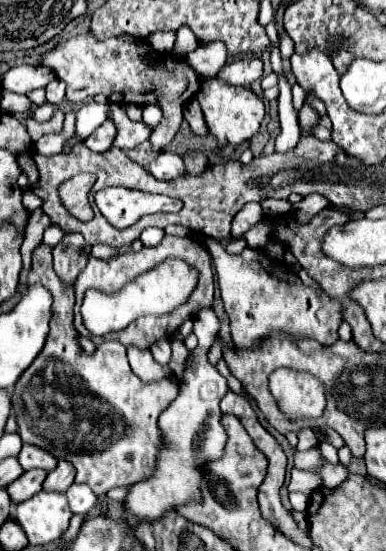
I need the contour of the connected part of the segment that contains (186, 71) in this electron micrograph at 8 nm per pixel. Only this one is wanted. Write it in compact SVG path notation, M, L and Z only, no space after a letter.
M83 33L77 37L71 37L67 41L63 41L61 45L57 45L55 49L47 51L45 55L41 55L41 65L49 67L61 81L67 83L67 99L71 103L83 103L83 99L93 97L97 93L103 93L111 103L135 103L135 105L157 105L163 111L163 119L161 123L155 127L155 135L151 135L151 143L155 151L163 151L171 139L175 137L181 121L183 121L183 105L195 97L201 89L201 77L199 73L181 57L175 57L171 53L157 53L147 41L137 39L133 35L125 35L119 39L105 39L105 41L97 41L91 33Z

